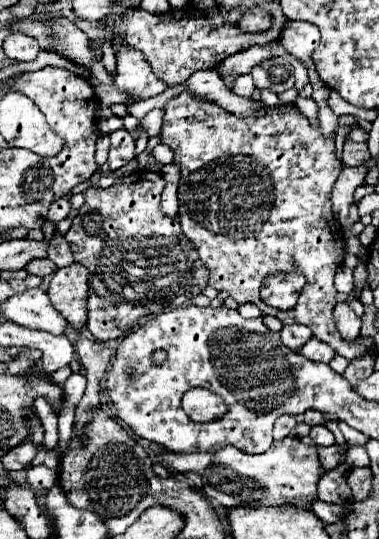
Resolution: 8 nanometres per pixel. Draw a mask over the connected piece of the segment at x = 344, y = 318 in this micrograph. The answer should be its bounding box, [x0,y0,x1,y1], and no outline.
[334,302,362,340]

